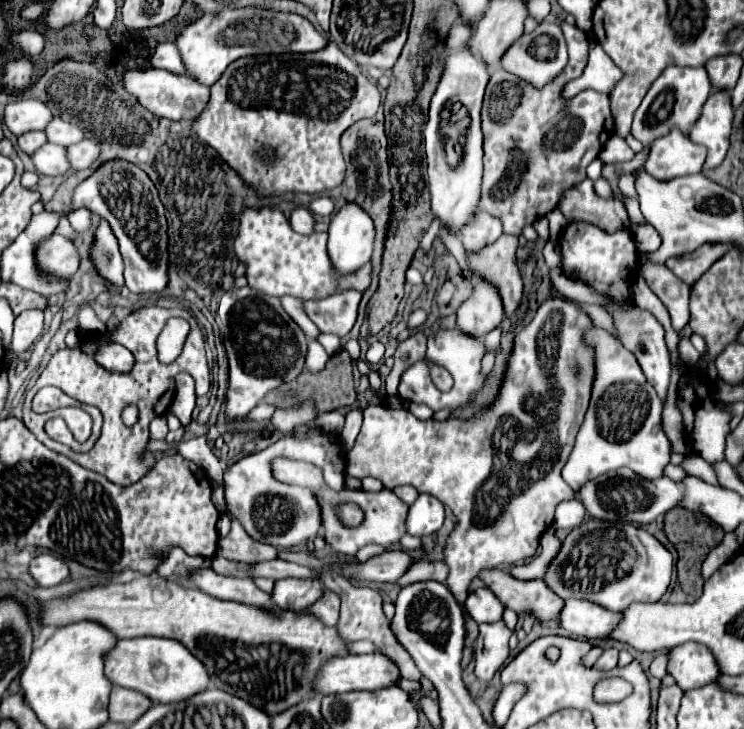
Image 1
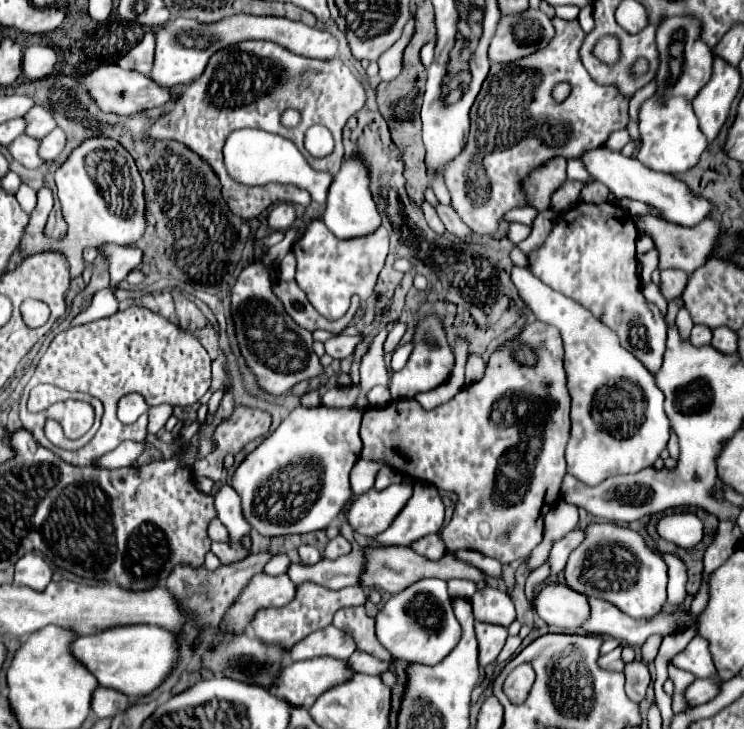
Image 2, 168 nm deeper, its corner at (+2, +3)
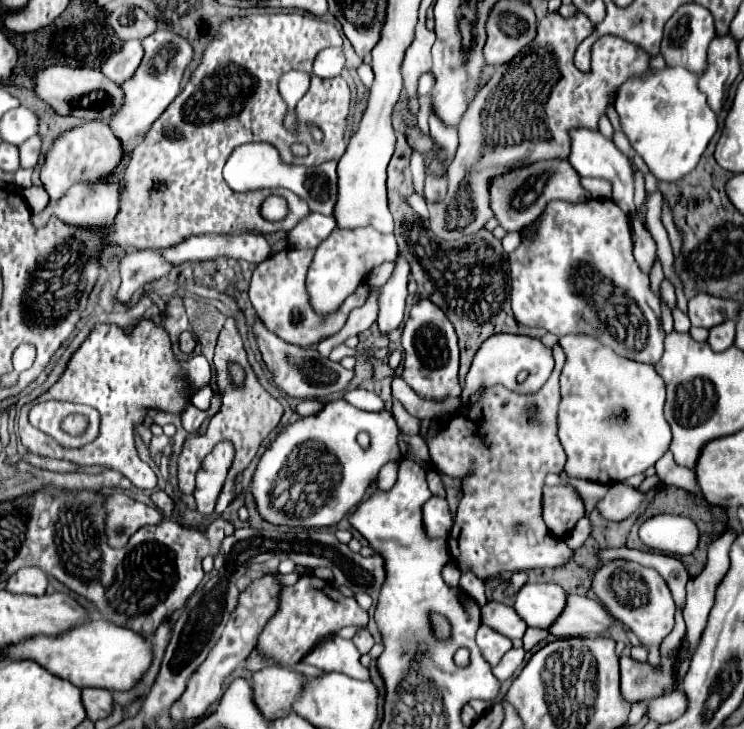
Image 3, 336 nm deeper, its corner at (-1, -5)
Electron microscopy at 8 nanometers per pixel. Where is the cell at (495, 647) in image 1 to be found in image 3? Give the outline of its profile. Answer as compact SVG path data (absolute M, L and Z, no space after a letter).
M481 625L479 631L477 631L477 645L479 645L483 657L485 657L493 667L495 667L495 665L501 661L501 657L511 649L511 641L509 641L505 635L501 635L501 633L493 631L491 627L485 627L485 625Z

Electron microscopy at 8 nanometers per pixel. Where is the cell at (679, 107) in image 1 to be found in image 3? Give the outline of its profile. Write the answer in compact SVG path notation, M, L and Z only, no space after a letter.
M687 3L679 7L673 17L665 23L665 35L661 43L661 53L667 61L667 65L681 65L693 73L703 73L705 71L705 61L707 61L707 47L711 39L715 37L715 25L713 25L713 15L701 7L699 3Z

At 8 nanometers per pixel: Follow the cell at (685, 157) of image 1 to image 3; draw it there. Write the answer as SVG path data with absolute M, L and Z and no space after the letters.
M665 67L665 69L647 69L645 75L637 75L637 79L629 79L623 83L621 91L615 97L615 111L619 115L621 129L629 139L635 153L645 161L649 171L659 181L679 181L687 173L691 173L705 151L709 139L717 131L717 115L709 109L705 95L697 87L699 75L685 67Z

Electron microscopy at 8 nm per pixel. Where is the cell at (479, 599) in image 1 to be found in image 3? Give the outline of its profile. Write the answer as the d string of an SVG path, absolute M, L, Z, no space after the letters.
M487 603L483 609L481 609L481 621L495 629L497 633L509 637L509 639L521 639L527 625L525 621L513 611L513 607L509 605L503 605L503 603Z

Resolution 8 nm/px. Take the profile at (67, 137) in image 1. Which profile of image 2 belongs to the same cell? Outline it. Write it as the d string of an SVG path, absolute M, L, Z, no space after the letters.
M36 105L26 113L26 135L34 139L44 139L54 127L56 127L54 117L44 107Z

